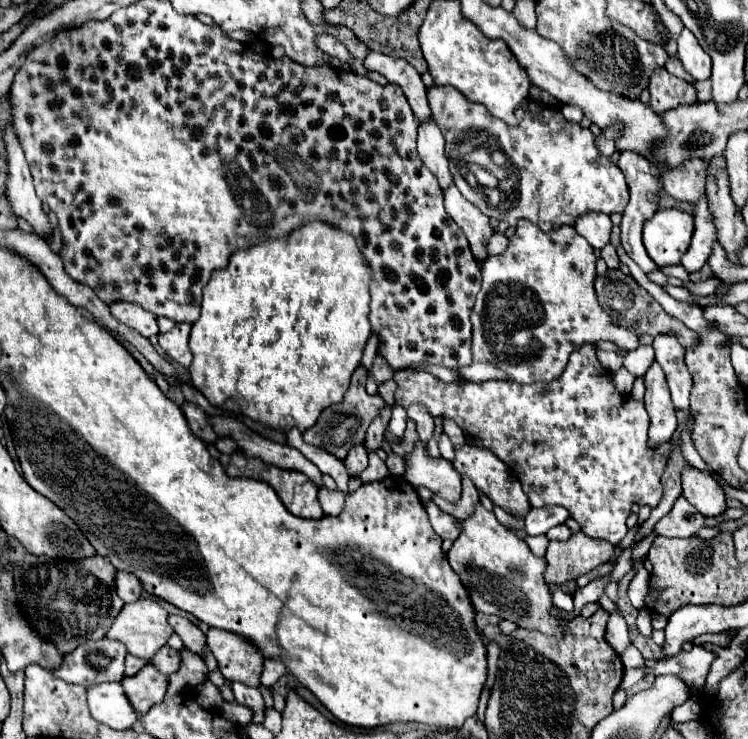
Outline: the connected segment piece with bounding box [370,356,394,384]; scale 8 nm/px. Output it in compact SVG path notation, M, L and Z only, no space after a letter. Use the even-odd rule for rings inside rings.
M376 356L376 362L374 362L370 374L376 378L378 384L380 382L386 382L386 380L390 380L394 376L394 372L390 372L390 368L386 368L386 364L382 364L382 358L380 356Z

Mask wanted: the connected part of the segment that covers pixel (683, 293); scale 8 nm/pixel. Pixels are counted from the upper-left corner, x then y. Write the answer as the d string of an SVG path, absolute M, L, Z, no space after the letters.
M672 285L663 286L663 289L673 298L681 302L686 302L694 304L693 300L690 297L689 291L684 287L676 287Z

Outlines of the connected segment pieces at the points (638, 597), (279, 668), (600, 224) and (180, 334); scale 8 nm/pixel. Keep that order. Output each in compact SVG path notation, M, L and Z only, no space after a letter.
M636 560L634 564L638 566L638 572L636 572L634 580L630 582L630 588L628 588L628 598L630 598L630 602L632 602L632 606L634 606L634 608L642 610L642 608L646 608L648 576L650 576L650 574L644 570L644 566L642 566L642 560Z
M266 658L264 660L264 672L262 672L262 686L274 686L282 676L286 674L286 666L280 662L280 660L274 660L274 658Z
M602 214L602 216L580 216L576 220L576 226L574 226L588 242L592 248L596 250L602 250L608 242L610 242L610 230L612 230L612 222L610 222L610 216Z
M176 324L170 332L158 334L158 344L162 346L162 350L184 368L188 368L192 362L188 336L190 336L190 324Z

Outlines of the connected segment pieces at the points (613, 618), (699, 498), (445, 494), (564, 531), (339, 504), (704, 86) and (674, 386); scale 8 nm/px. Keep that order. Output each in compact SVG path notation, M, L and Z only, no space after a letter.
M620 613L610 614L605 639L618 654L621 654L630 644L628 627Z
M692 466L682 472L682 490L682 496L704 516L720 516L728 508L718 482Z
M420 442L414 452L406 456L406 474L404 478L412 486L426 486L444 500L456 504L460 500L460 474L444 458L430 458Z
M560 524L560 526L550 528L550 530L546 532L546 538L548 538L548 540L568 540L570 534L572 534L572 532L568 530L568 526L566 526L566 524Z
M322 486L318 492L318 500L324 514L340 514L344 508L344 494L340 490L328 490Z
M710 79L705 81L695 81L693 85L697 90L698 102L706 102L712 98L712 85Z
M666 334L656 336L652 348L656 350L656 362L662 366L666 374L674 406L688 410L692 376L684 364L684 348L674 336L666 336Z

